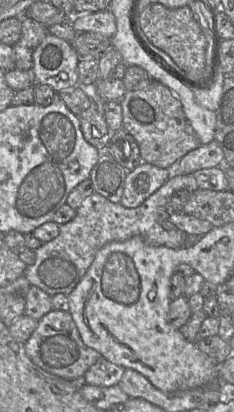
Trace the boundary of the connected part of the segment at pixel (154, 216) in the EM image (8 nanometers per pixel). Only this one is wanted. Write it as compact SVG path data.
M193 174L168 178L156 192L136 208L126 208L121 203L113 203L98 193L92 193L76 209L75 217L59 226L60 232L57 237L34 250L36 259L25 272L30 286L40 288L51 297L58 293L68 295L89 269L96 253L110 242L140 236L150 245L181 248L188 234L180 229L166 230L158 222L158 209L168 206L173 193L181 189L190 191L198 189Z

